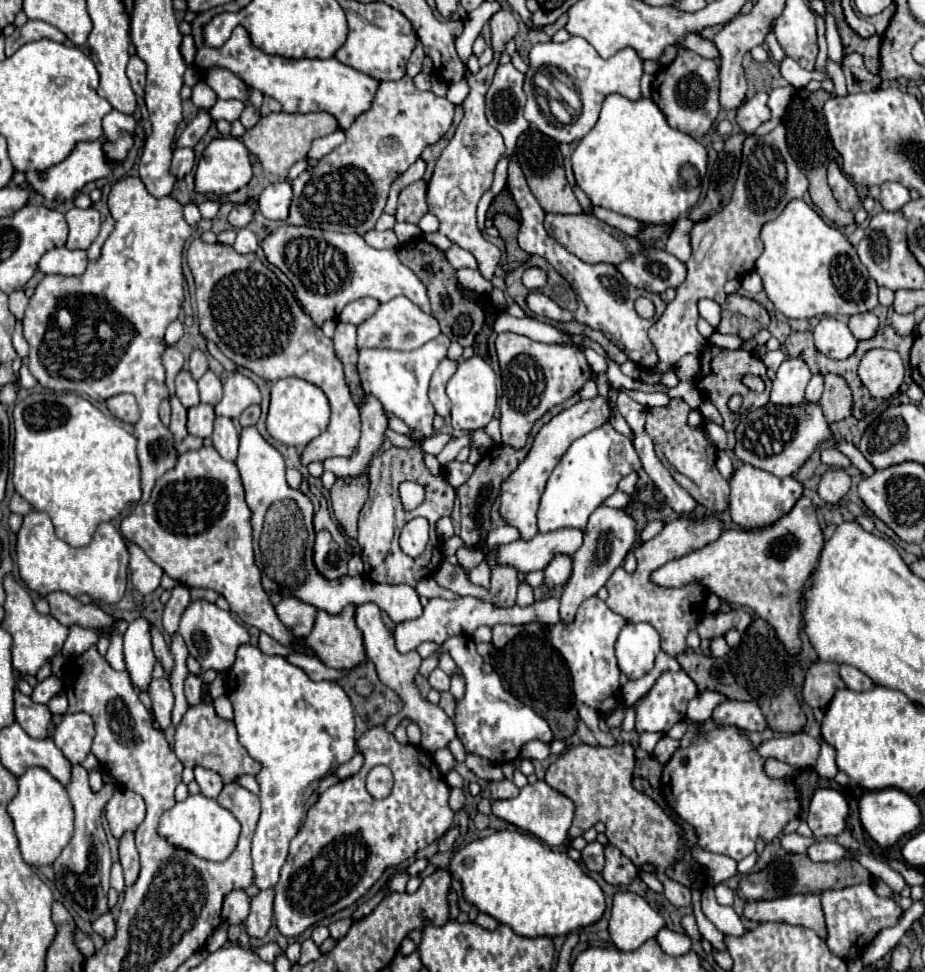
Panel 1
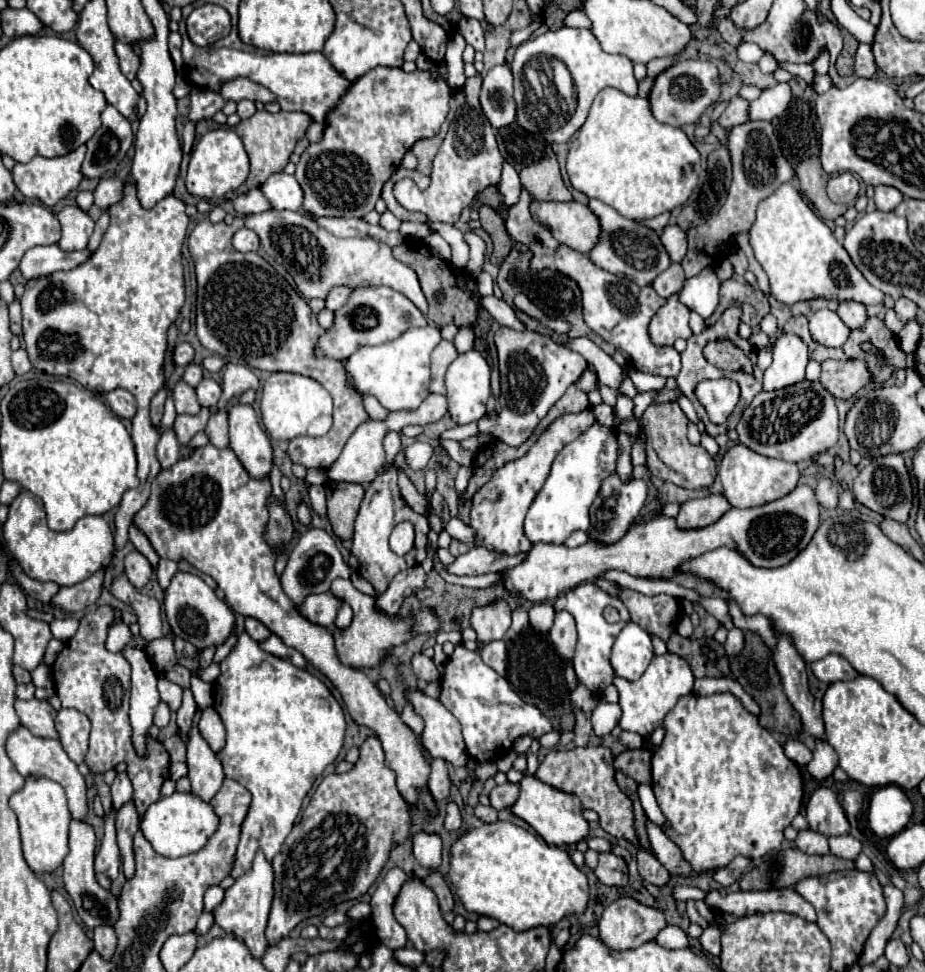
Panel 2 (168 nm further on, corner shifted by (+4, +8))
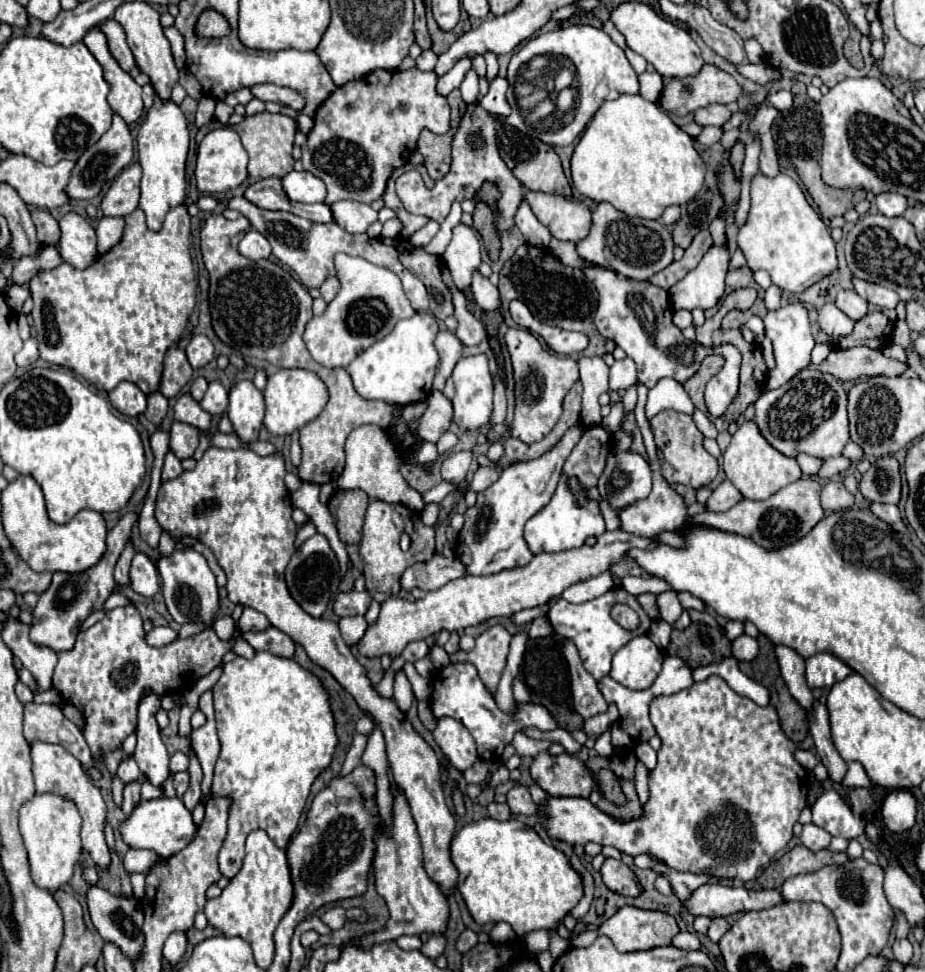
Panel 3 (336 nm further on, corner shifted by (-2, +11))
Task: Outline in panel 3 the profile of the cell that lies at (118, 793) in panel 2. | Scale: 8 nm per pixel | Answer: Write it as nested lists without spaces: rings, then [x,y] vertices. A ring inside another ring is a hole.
[[[125,757],[121,763],[119,763],[119,769],[117,769],[117,775],[123,783],[131,783],[131,781],[137,781],[141,777],[141,771],[135,763],[133,757]]]

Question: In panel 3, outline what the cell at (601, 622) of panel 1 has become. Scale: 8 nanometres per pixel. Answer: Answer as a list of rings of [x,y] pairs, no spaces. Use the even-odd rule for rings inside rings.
[[[611,589],[611,591],[607,591],[605,595],[601,595],[601,597],[593,599],[593,601],[581,603],[581,605],[573,605],[573,603],[569,603],[569,601],[565,601],[565,599],[557,599],[557,601],[549,607],[547,619],[549,619],[551,627],[555,627],[555,633],[567,635],[567,637],[575,643],[575,647],[577,647],[577,651],[579,651],[579,657],[581,657],[581,661],[583,661],[583,665],[585,665],[585,669],[587,669],[597,681],[599,681],[601,677],[609,675],[609,671],[611,671],[611,659],[613,659],[615,651],[619,651],[623,645],[627,645],[633,637],[645,635],[645,633],[649,631],[649,623],[651,623],[651,619],[649,619],[647,613],[643,611],[643,607],[639,607],[637,597],[631,595],[631,593],[627,593],[625,589]],[[615,603],[625,603],[625,605],[629,605],[631,609],[637,611],[637,615],[639,615],[639,619],[641,619],[639,629],[635,629],[635,631],[625,631],[621,625],[617,625],[617,623],[611,619],[609,611],[611,611],[611,607],[613,607]]]

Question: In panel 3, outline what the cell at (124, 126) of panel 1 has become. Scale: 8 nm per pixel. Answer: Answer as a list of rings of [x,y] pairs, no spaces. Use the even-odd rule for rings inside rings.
[[[113,115],[111,129],[77,159],[77,163],[71,171],[71,179],[67,183],[67,197],[73,201],[97,197],[101,193],[103,185],[107,181],[113,181],[117,177],[117,173],[131,163],[131,159],[133,159],[133,139],[131,139],[129,127],[119,115]]]

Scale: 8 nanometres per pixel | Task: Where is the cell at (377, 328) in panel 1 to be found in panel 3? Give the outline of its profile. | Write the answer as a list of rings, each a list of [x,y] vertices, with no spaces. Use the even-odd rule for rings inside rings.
[[[345,253],[335,255],[335,271],[341,283],[339,293],[327,303],[327,309],[321,315],[315,315],[307,323],[303,333],[311,357],[329,369],[347,367],[361,351],[383,339],[397,321],[415,315],[395,273]]]

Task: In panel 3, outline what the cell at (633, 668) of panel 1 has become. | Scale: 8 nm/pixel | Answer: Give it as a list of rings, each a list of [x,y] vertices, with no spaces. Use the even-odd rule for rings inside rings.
[[[647,635],[635,637],[615,653],[609,677],[633,691],[641,691],[651,687],[661,671],[661,663],[663,653],[659,647]]]

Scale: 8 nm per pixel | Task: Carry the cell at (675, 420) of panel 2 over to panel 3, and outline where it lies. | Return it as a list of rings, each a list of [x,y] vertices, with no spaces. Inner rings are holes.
[[[661,411],[651,419],[651,429],[653,429],[653,435],[655,435],[657,449],[663,451],[663,455],[659,453],[661,473],[670,484],[684,484],[693,487],[693,489],[701,489],[715,479],[717,459],[705,451],[703,435],[689,415],[683,415],[683,413],[677,413],[677,411]]]

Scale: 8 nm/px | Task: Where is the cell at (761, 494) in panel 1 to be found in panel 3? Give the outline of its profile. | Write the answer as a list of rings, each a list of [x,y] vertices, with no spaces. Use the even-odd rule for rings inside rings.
[[[743,421],[737,431],[731,437],[729,447],[723,453],[723,469],[727,473],[727,479],[743,493],[745,499],[767,499],[773,493],[777,493],[779,489],[783,489],[785,485],[801,479],[801,469],[797,465],[795,459],[779,453],[775,447],[771,447],[767,443],[767,439],[763,439],[757,423],[751,421]]]

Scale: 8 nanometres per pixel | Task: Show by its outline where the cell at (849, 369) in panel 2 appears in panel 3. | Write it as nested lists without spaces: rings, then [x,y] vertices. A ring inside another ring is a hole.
[[[853,347],[853,349],[833,349],[829,357],[817,367],[823,373],[831,373],[839,381],[857,381],[859,377],[887,375],[895,377],[909,369],[907,363],[889,359],[881,351],[869,347]]]

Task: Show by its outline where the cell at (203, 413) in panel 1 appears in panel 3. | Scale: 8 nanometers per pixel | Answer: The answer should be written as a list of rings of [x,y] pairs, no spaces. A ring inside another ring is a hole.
[[[175,421],[169,435],[169,451],[173,451],[181,461],[193,457],[199,443],[199,429]]]

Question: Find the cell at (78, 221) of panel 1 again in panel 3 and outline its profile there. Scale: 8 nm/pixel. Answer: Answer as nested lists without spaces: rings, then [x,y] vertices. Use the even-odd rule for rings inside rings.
[[[69,213],[59,221],[61,239],[59,255],[75,269],[87,269],[97,257],[97,237],[91,223],[77,213]]]

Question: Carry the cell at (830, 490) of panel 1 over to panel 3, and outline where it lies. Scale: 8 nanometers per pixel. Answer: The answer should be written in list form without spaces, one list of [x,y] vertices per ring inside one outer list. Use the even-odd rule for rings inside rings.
[[[829,481],[821,491],[821,507],[829,511],[845,511],[853,507],[855,497],[845,489],[841,481]]]

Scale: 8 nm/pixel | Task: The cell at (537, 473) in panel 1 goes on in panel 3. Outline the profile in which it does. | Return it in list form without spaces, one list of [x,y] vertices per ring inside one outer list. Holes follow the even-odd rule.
[[[583,425],[571,427],[551,451],[539,459],[527,463],[521,461],[503,469],[497,483],[493,483],[483,493],[477,493],[477,503],[475,507],[467,509],[465,525],[459,531],[455,545],[455,555],[467,567],[467,575],[491,575],[503,569],[523,567],[533,559],[533,553],[527,549],[523,539],[523,525],[549,503],[559,483],[563,463],[581,439],[583,431]]]

